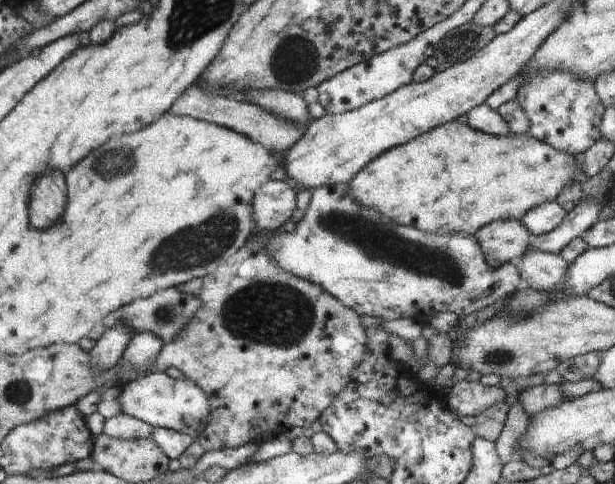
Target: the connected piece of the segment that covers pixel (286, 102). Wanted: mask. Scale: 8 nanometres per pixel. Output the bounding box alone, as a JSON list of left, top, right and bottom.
[245,90,312,127]

